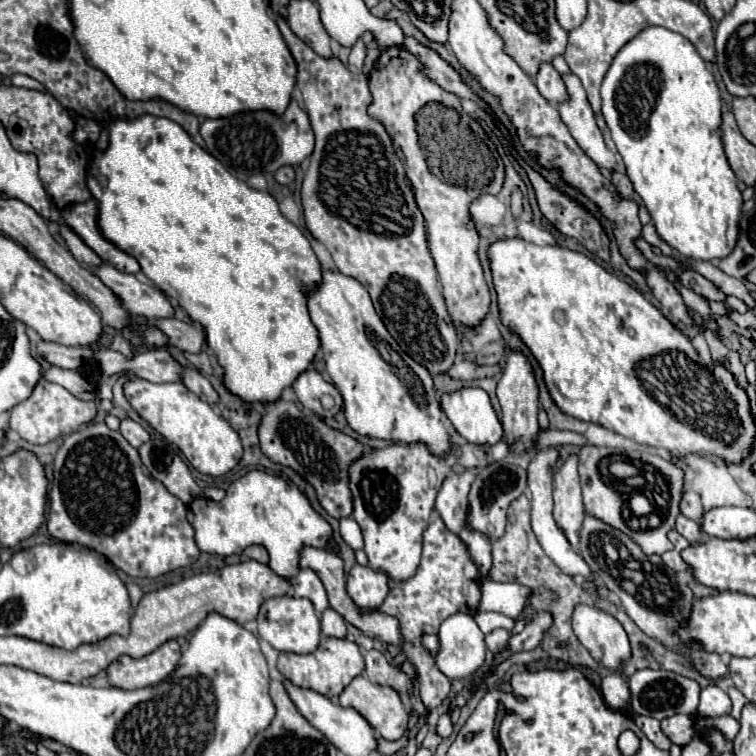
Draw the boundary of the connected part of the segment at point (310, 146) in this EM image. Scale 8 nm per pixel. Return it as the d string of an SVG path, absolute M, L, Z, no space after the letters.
M292 100L286 112L280 116L270 110L258 110L240 112L230 118L206 120L200 126L200 134L206 140L210 154L242 180L256 172L274 174L282 166L300 164L314 150L314 134L308 114L298 106L296 100Z

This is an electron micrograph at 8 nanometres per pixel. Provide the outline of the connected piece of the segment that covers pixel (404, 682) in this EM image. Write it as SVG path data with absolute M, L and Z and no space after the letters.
M368 650L364 654L364 676L374 682L374 684L388 684L392 686L398 694L408 696L410 694L410 678L394 668L380 650Z

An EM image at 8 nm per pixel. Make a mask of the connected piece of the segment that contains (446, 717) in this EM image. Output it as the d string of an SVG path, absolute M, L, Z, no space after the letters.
M450 712L440 716L440 720L436 724L436 734L442 736L442 738L448 738L452 734L452 718L450 718Z

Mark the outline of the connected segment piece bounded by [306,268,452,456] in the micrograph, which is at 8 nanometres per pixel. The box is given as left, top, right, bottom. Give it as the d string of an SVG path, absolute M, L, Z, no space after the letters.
M322 268L322 280L306 294L306 302L312 324L318 330L326 372L344 398L350 428L370 438L402 444L424 442L434 454L444 456L452 448L452 442L440 420L442 408L432 386L432 376L404 354L388 334L372 306L368 290L356 278Z

